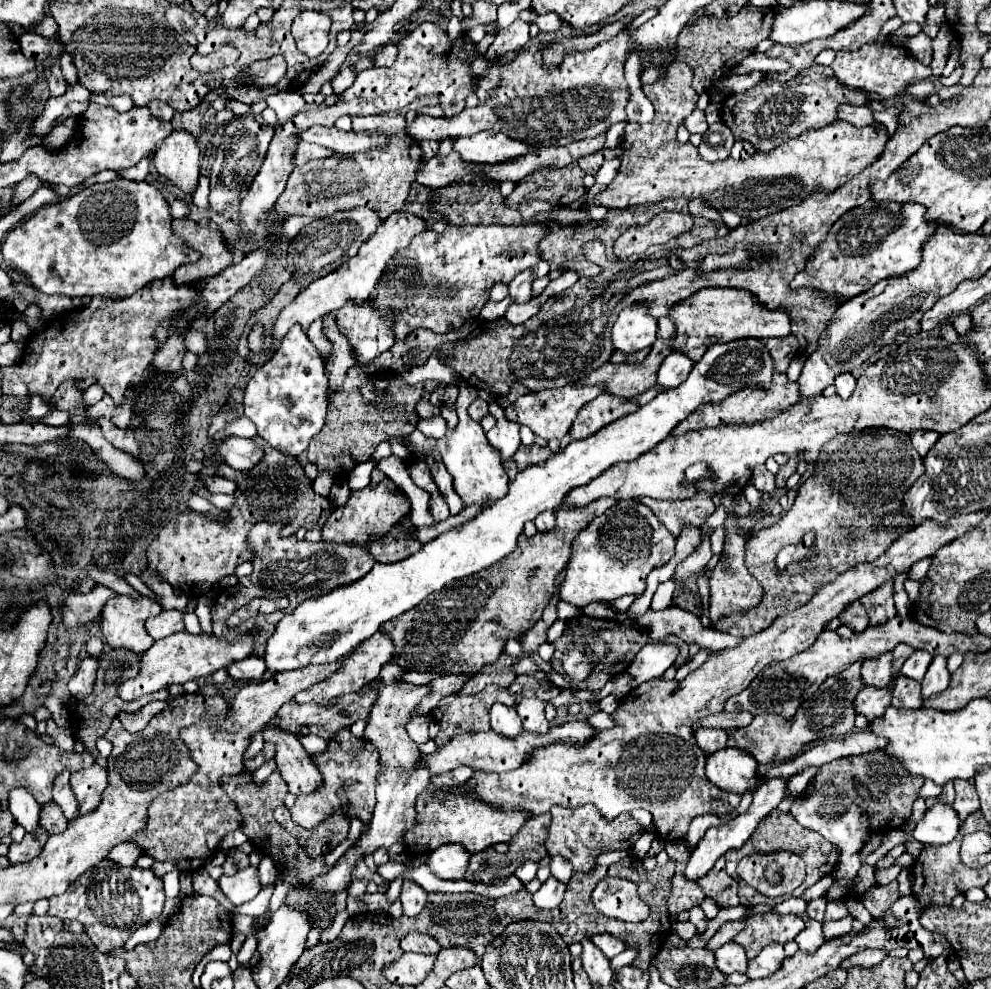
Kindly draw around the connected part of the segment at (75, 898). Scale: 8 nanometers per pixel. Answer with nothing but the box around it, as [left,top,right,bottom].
[48,859,164,951]

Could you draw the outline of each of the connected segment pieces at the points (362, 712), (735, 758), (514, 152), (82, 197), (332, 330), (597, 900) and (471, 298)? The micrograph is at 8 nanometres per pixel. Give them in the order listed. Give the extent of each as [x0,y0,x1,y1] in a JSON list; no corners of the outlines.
[[276,687,378,739],[706,747,758,793],[452,131,530,163],[2,177,200,299],[322,313,354,389],[592,877,650,921],[374,223,548,341]]

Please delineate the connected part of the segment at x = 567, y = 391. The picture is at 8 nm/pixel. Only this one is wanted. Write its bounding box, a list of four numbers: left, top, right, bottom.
[506,381,602,441]

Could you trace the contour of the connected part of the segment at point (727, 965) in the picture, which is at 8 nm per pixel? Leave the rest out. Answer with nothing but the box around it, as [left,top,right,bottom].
[716,941,748,973]

